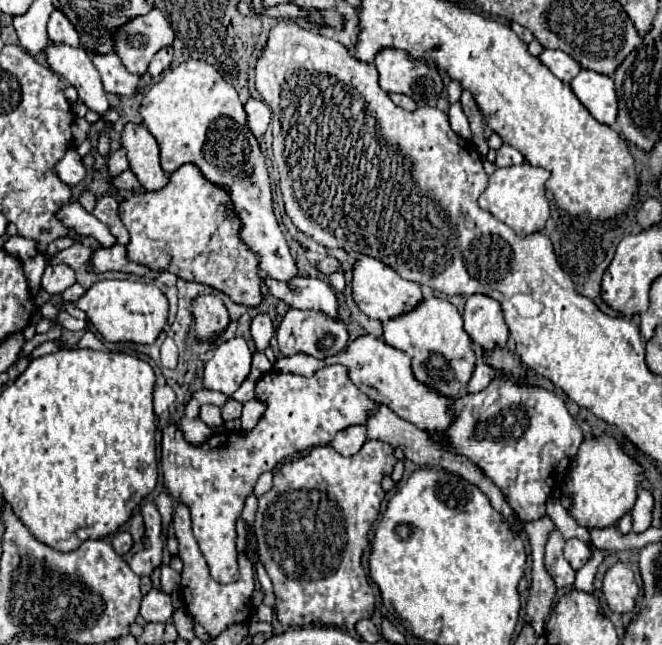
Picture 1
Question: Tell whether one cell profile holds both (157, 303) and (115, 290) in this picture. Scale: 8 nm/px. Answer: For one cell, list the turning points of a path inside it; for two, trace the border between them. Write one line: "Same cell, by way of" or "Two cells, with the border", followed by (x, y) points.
Same cell, by way of (150, 298), (116, 297)

